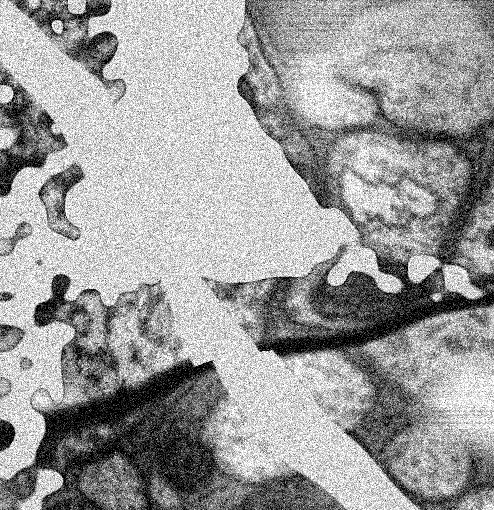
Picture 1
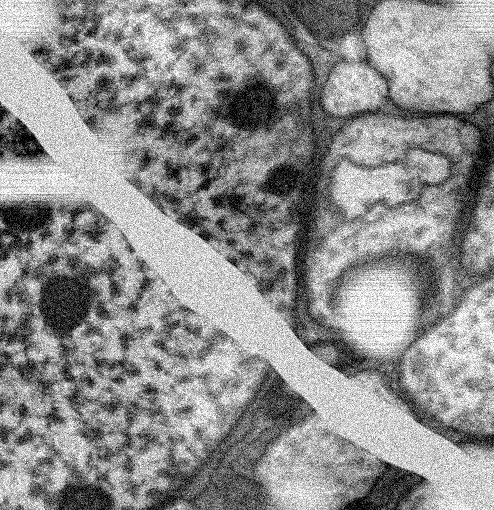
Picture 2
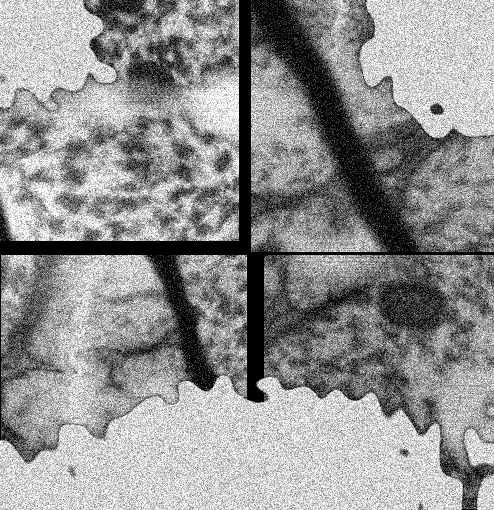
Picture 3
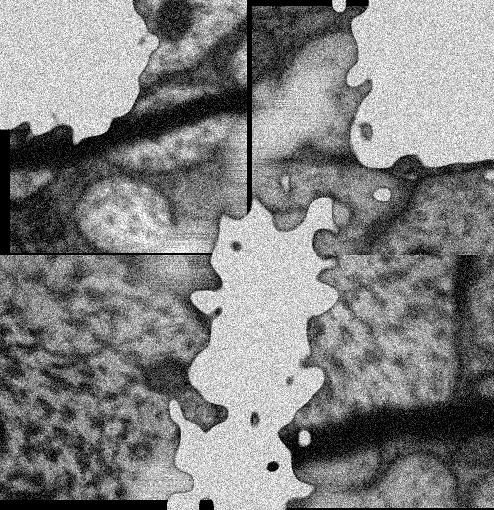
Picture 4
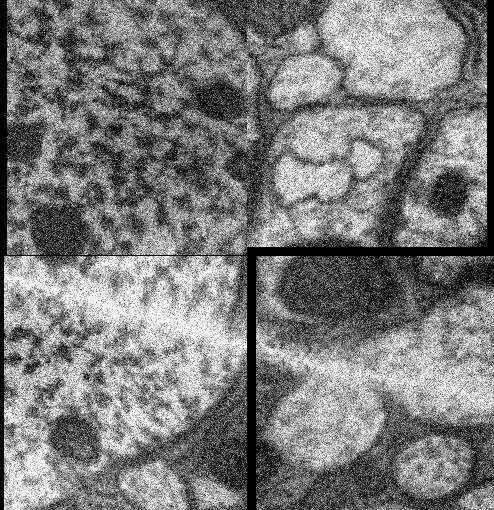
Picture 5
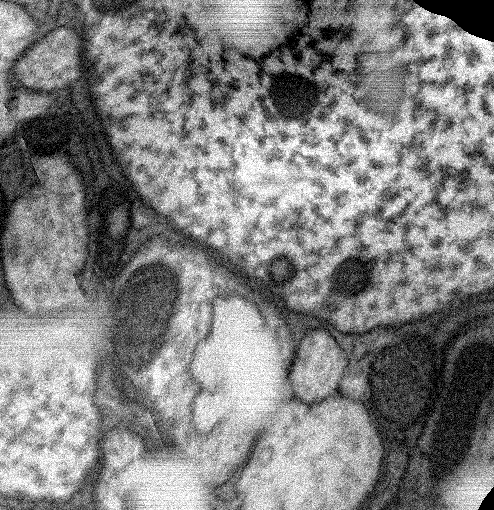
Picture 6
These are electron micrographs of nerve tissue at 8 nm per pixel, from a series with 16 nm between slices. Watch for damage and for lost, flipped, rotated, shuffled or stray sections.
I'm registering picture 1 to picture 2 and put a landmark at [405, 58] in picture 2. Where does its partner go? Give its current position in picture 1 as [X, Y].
[400, 63]

